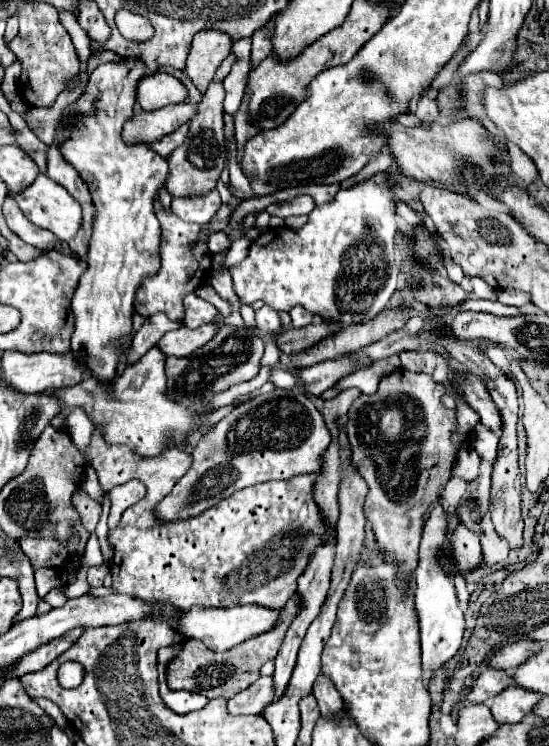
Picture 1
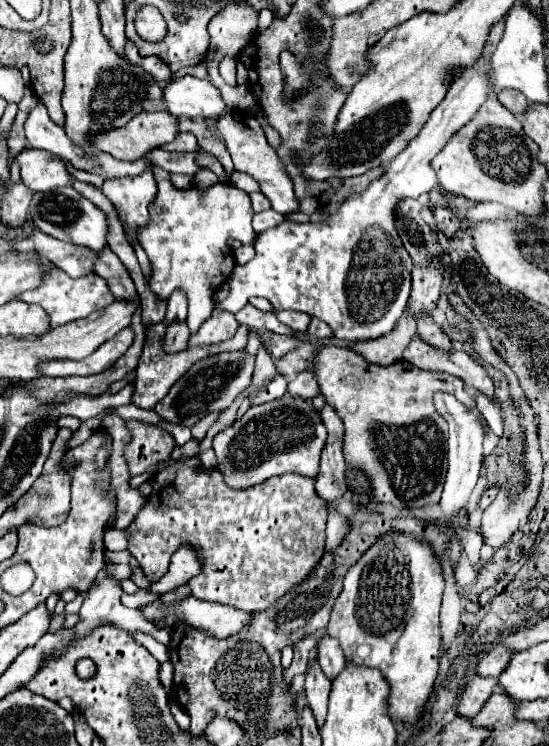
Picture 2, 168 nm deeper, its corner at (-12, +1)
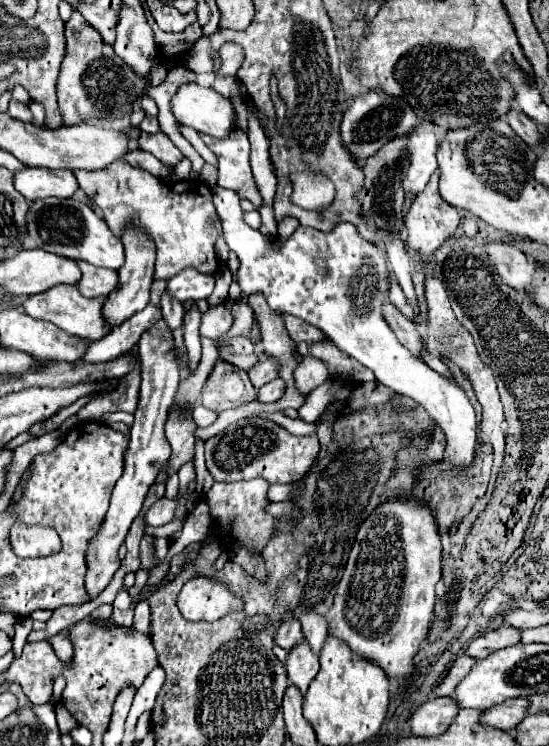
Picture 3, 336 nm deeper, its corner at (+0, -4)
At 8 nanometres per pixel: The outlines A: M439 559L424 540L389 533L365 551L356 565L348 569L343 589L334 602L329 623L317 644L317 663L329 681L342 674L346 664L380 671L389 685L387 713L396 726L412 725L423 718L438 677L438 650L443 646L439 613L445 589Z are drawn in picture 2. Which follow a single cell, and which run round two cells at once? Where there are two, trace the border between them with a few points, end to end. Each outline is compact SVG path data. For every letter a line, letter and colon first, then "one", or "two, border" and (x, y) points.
A: two, border (324, 633), (331, 635), (338, 642), (347, 663)

